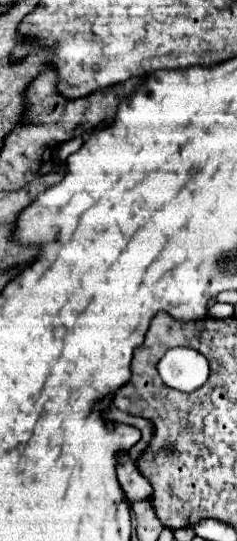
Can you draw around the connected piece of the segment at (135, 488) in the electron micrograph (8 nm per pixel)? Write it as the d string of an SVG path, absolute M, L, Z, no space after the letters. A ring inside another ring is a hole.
M120 451L116 457L116 475L120 481L120 487L126 493L128 503L136 503L142 499L148 499L153 493L152 485L148 485L148 481L138 473L134 461L130 459L128 451Z

